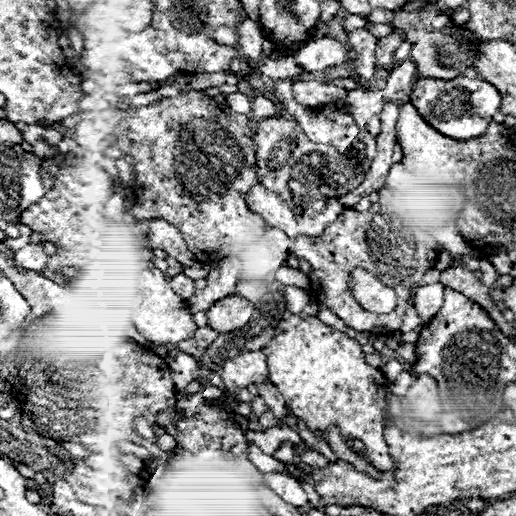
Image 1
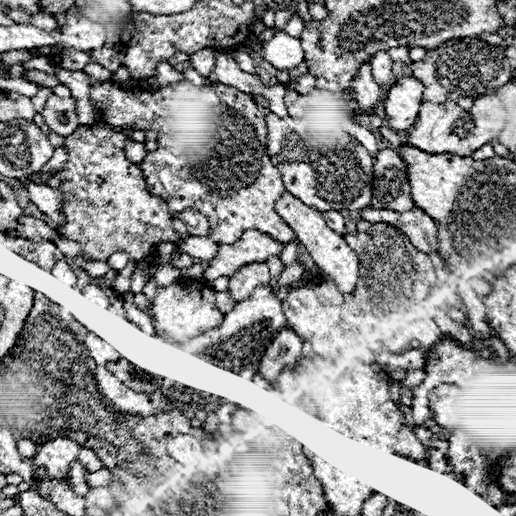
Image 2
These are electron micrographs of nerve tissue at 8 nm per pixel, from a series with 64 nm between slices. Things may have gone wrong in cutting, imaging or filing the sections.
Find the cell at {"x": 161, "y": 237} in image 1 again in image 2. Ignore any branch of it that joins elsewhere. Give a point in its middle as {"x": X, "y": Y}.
{"x": 195, "y": 223}

